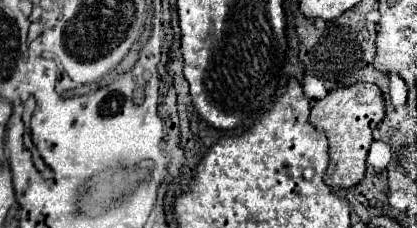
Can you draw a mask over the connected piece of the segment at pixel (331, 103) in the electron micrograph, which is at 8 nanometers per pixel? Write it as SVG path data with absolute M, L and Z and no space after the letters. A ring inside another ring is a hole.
M355 84L349 88L331 90L323 100L313 102L311 122L329 140L329 166L325 172L325 184L337 188L357 186L367 170L367 152L373 142L373 130L385 116L385 100L375 84Z

